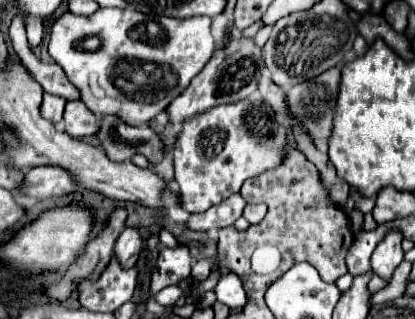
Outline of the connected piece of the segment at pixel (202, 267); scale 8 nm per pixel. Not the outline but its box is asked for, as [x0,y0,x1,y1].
[191,259,215,279]

